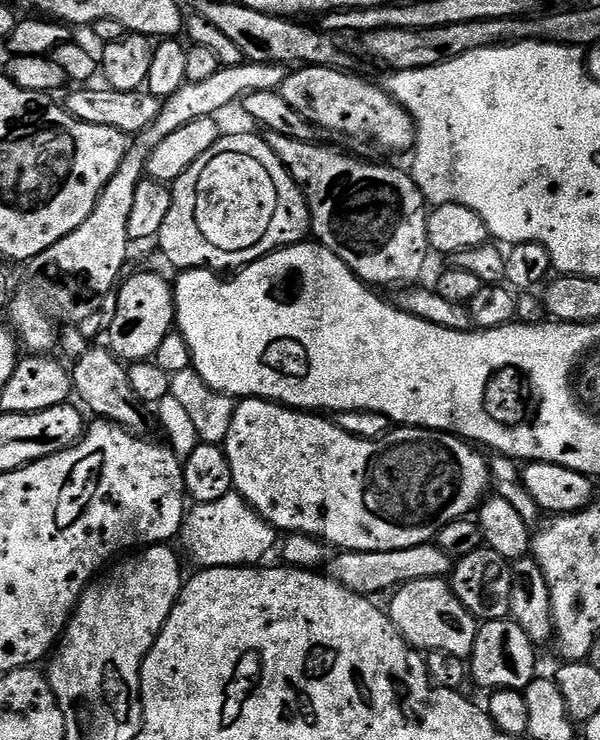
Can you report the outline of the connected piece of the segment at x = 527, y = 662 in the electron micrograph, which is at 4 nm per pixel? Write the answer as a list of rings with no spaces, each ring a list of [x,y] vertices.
[[[511,618],[507,620],[486,620],[483,621],[476,629],[476,641],[474,642],[474,650],[470,657],[470,676],[476,683],[476,687],[480,690],[491,690],[492,692],[501,692],[502,690],[514,690],[519,692],[528,687],[531,680],[537,679],[536,672],[536,652],[537,645],[530,642],[530,638],[526,638],[522,626],[518,626]]]

